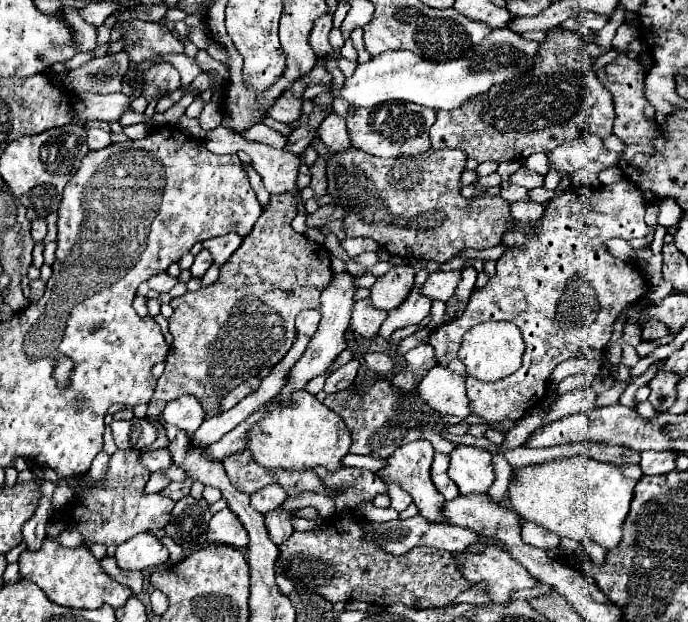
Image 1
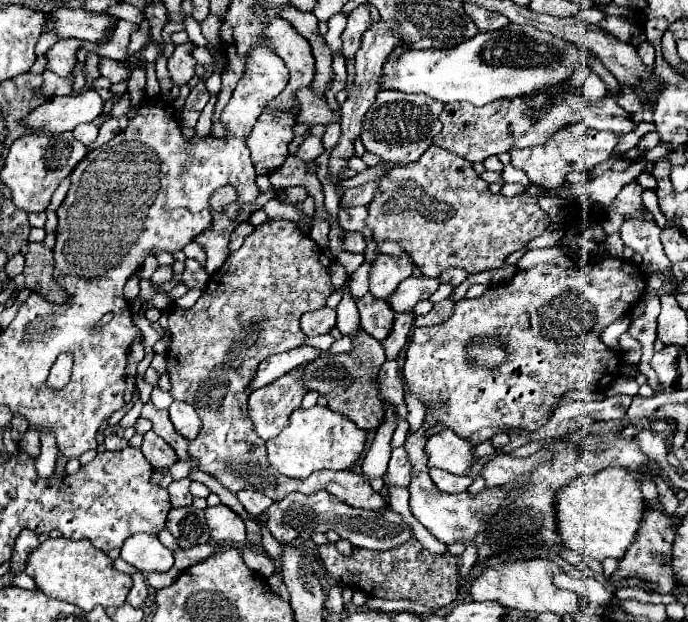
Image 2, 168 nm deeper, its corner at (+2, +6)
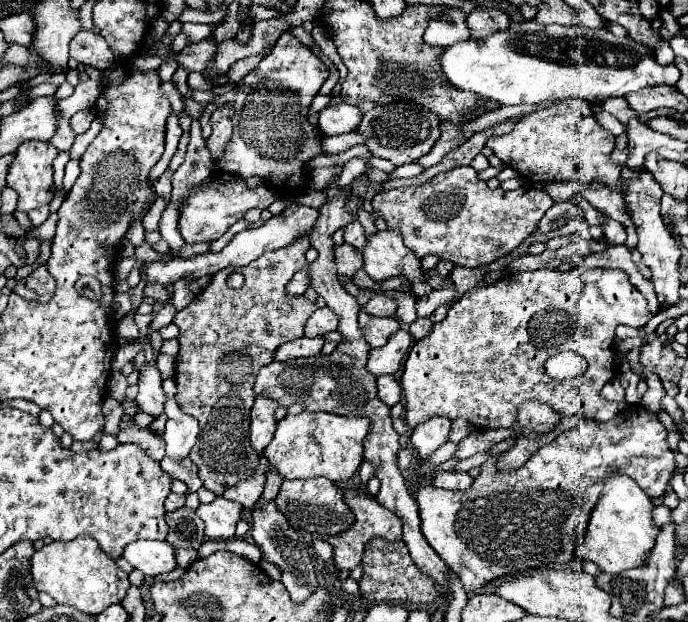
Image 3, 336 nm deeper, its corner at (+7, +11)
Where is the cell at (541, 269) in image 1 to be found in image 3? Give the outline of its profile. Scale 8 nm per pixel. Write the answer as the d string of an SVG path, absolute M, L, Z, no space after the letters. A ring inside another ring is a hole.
M579 266L559 272L541 268L535 272L519 272L515 276L501 278L499 282L485 286L483 290L471 288L457 300L447 316L433 324L429 336L417 340L409 350L405 372L401 376L401 386L405 394L405 424L415 428L417 424L427 422L433 416L443 416L449 420L463 418L477 428L515 428L517 412L523 402L537 400L551 406L561 421L554 430L541 436L526 437L521 434L515 442L515 448L505 452L497 466L499 470L516 470L529 460L531 454L541 446L552 442L555 436L574 428L581 422L595 420L607 422L619 414L617 404L607 402L599 396L601 388L615 376L615 354L613 354L613 338L615 328L619 324L627 326L643 326L651 318L647 310L645 296L629 282L629 276L623 270L603 270L593 268L583 270ZM575 350L581 354L589 368L571 380L553 380L545 372L545 360L563 352Z

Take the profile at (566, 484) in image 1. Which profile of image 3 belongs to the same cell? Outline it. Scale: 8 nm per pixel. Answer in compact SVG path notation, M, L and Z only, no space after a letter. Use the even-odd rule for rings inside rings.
M613 474L605 480L603 494L591 510L587 520L585 536L579 546L579 556L583 560L595 562L601 570L609 574L619 574L627 568L643 566L643 558L655 546L659 526L651 522L651 498L625 474Z

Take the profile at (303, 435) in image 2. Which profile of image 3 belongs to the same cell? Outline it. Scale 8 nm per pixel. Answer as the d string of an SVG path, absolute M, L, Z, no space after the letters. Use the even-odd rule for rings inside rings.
M329 412L287 414L277 422L275 438L263 450L263 456L283 478L313 478L323 476L335 484L349 480L363 462L363 438L367 436L367 418L347 418Z

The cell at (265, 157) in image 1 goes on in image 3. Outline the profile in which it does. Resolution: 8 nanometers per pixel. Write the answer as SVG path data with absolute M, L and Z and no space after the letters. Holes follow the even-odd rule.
M349 132L349 134L339 134L339 136L323 136L323 140L321 140L321 148L327 154L341 154L355 144L363 144L363 136L359 136L359 132Z

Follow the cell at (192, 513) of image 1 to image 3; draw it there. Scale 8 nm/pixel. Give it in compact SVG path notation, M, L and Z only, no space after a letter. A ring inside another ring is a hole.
M183 506L175 512L167 512L165 520L169 524L167 542L171 546L199 550L199 546L205 542L203 520L195 514L195 510L189 510Z

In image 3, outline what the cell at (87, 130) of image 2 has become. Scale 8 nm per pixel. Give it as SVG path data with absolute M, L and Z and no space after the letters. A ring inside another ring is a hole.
M59 122L59 128L57 128L57 132L55 132L55 136L51 138L51 144L57 148L57 150L69 150L71 146L73 146L73 142L75 142L75 132L73 132L73 128L71 128L71 124L69 122Z

